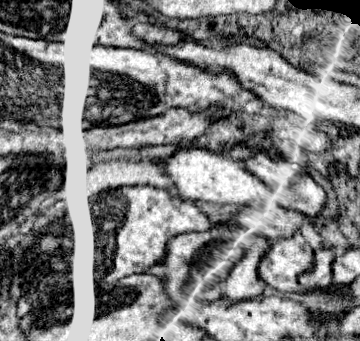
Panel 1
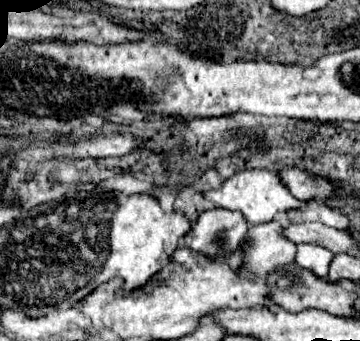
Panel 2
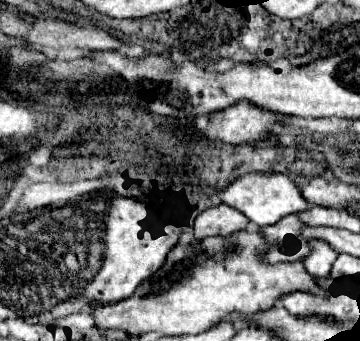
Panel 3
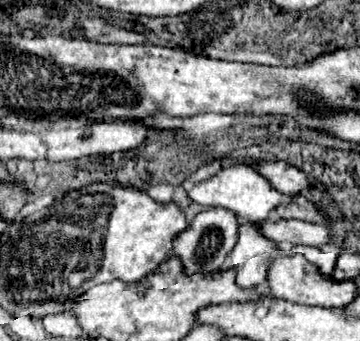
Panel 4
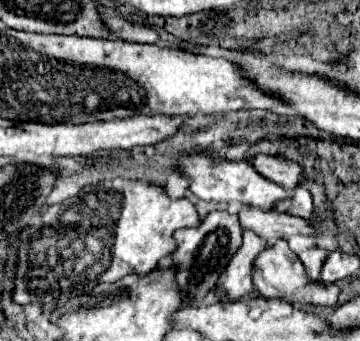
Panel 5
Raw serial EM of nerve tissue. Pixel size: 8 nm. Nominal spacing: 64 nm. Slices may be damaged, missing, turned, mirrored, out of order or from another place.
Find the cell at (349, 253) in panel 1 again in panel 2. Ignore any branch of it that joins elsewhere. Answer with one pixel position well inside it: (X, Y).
(345, 267)

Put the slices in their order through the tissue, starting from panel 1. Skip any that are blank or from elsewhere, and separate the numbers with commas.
1, 5, 4, 2, 3

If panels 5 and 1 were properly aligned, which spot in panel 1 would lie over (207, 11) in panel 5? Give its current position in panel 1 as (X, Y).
(221, 14)

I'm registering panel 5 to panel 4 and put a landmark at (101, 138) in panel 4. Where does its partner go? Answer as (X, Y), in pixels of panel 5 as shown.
(109, 137)

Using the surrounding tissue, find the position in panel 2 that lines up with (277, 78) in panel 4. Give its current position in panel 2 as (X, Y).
(288, 78)

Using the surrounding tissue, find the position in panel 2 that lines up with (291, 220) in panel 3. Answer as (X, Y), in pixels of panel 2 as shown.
(288, 221)

